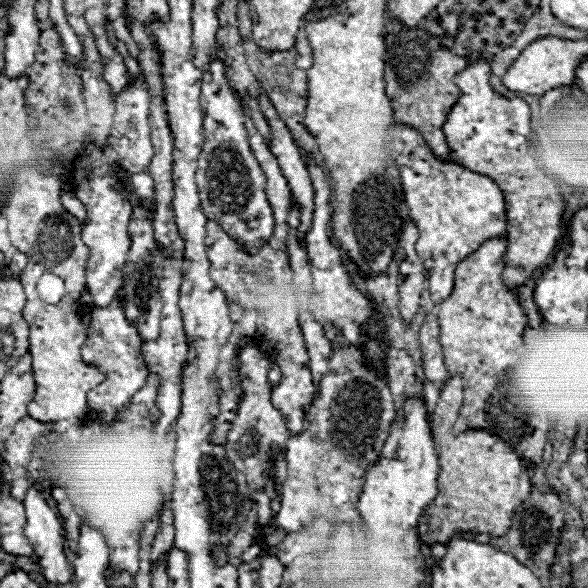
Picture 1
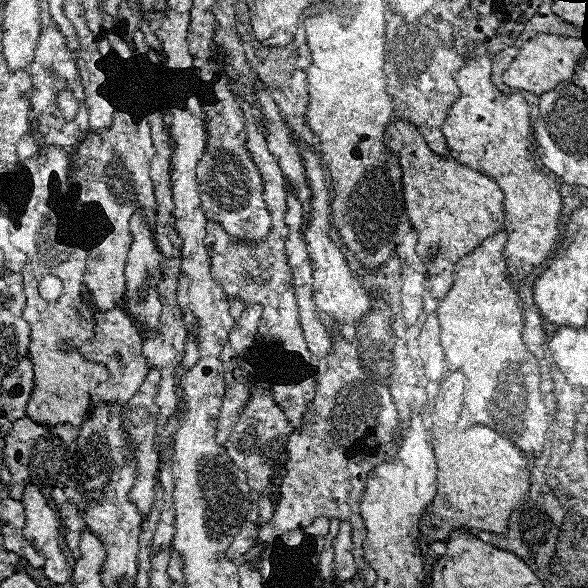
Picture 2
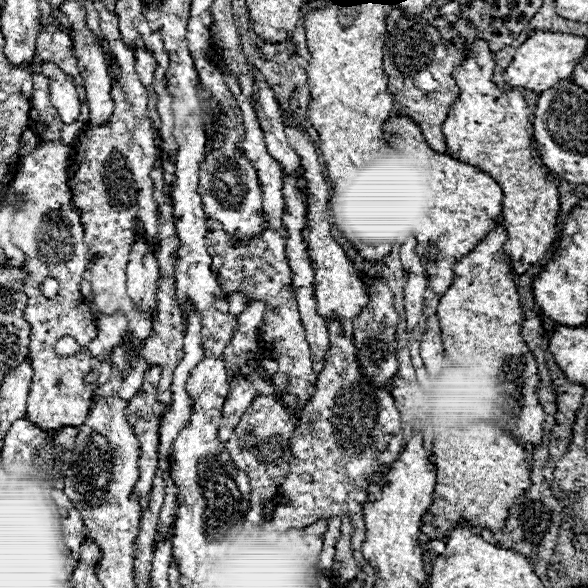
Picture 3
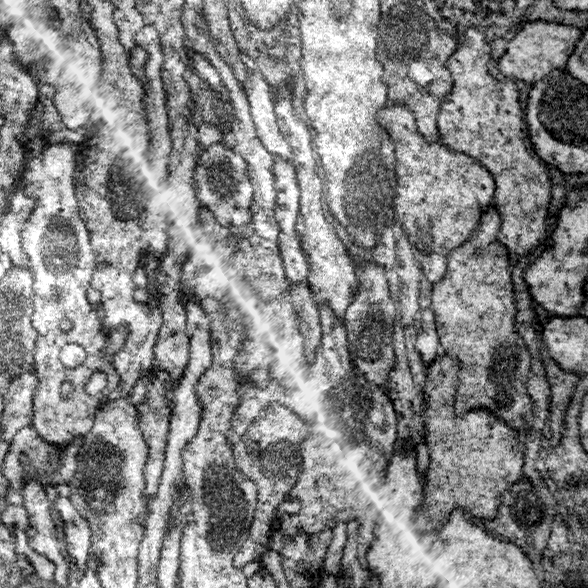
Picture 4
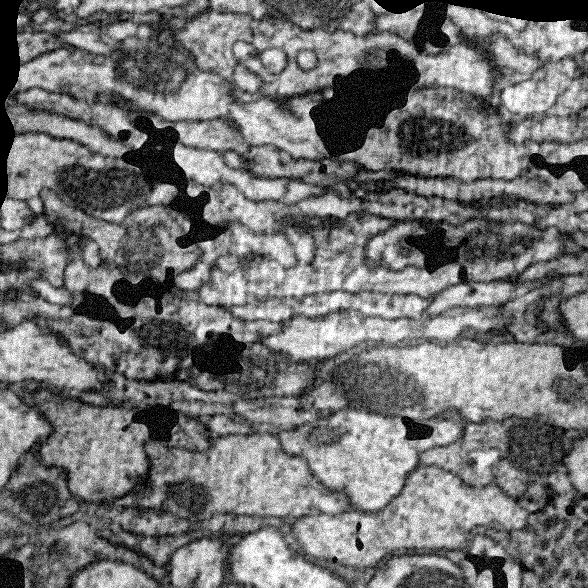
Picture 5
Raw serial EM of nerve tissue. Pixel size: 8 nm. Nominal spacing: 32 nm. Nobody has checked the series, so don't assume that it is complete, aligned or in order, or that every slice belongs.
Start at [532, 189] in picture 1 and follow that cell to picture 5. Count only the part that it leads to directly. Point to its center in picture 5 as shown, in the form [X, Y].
[436, 510]

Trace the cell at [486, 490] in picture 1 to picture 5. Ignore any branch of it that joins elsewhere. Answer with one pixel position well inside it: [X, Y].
[101, 450]

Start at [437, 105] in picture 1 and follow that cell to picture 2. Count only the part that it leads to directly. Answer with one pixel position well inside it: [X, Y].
[419, 70]

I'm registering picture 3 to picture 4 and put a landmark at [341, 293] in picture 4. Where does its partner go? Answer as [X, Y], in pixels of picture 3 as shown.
[347, 301]

